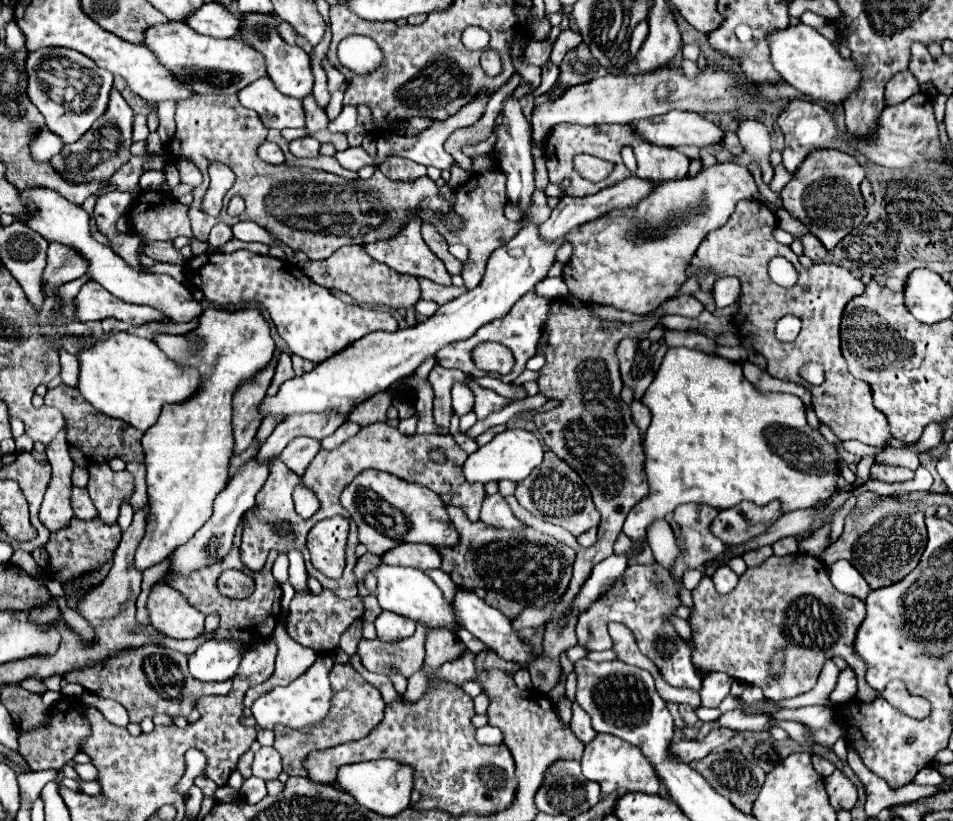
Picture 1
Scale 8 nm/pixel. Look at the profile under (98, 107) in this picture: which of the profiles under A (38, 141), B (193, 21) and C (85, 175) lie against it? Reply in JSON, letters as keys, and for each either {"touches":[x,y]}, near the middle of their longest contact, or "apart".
{"A":{"touches":[54,133]},"B":"apart","C":{"touches":[95,121]}}

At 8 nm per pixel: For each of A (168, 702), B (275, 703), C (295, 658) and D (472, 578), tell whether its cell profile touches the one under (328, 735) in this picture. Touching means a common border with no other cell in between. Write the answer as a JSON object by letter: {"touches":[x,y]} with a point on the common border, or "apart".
{"A":"apart","B":{"touches":[325,717]},"C":"apart","D":"apart"}

